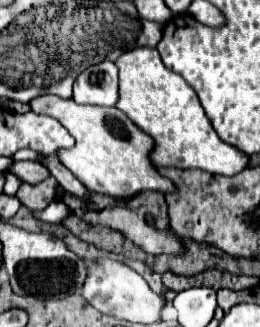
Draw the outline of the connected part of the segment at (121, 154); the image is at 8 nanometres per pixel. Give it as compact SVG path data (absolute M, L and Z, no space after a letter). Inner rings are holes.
M40 95L30 101L34 113L50 115L58 119L68 133L76 139L76 145L66 151L58 151L60 163L72 171L76 179L84 183L90 191L102 195L134 195L136 191L172 191L172 181L162 177L150 163L148 155L154 147L152 139L138 129L120 109L80 105L74 99L62 99L58 95Z

